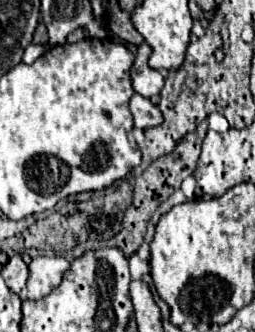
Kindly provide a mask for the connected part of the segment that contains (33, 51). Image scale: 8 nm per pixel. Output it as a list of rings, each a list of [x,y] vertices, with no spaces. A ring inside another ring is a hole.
[[[46,42],[46,44],[30,44],[30,46],[26,48],[26,52],[24,52],[24,58],[22,58],[22,60],[24,60],[26,64],[32,64],[32,62],[34,62],[36,58],[40,58],[48,48],[50,48],[50,44],[48,44],[48,42]]]

